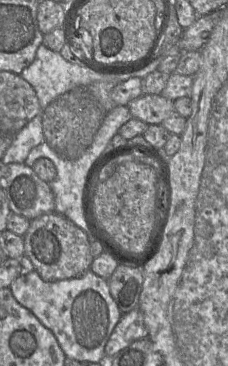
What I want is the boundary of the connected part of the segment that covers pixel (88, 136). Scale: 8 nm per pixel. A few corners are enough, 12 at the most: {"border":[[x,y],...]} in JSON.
{"border":[[87,88],[42,112],[44,139],[63,159],[91,146],[107,112]]}

